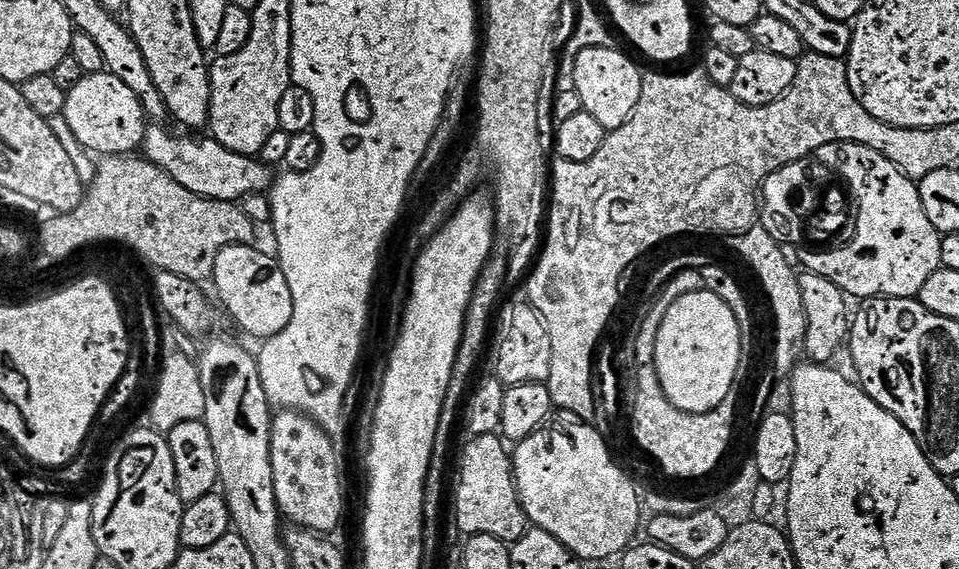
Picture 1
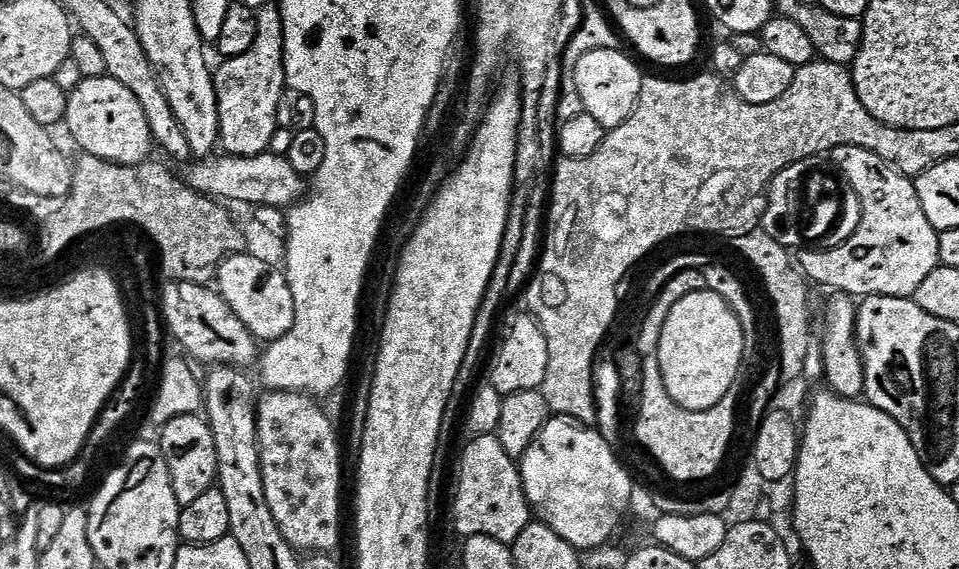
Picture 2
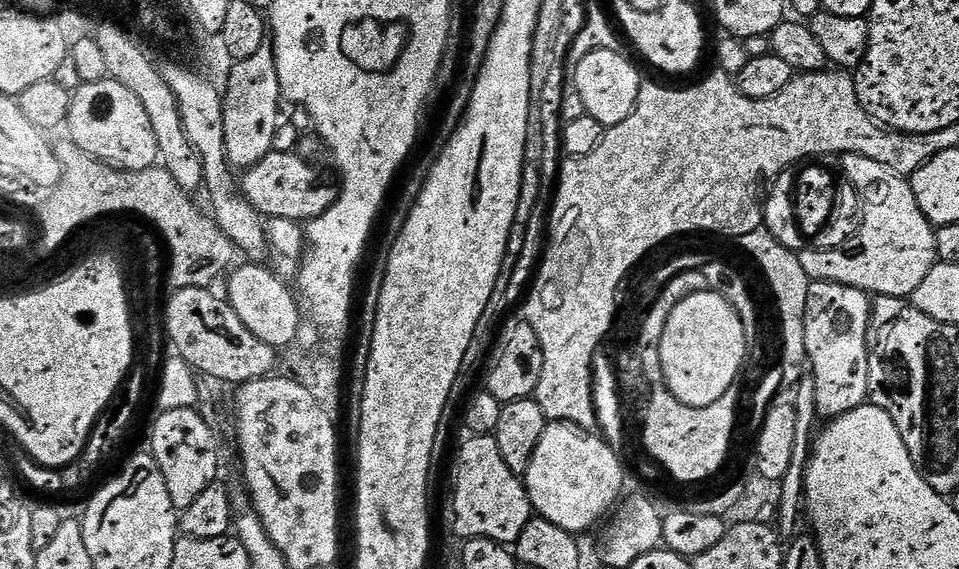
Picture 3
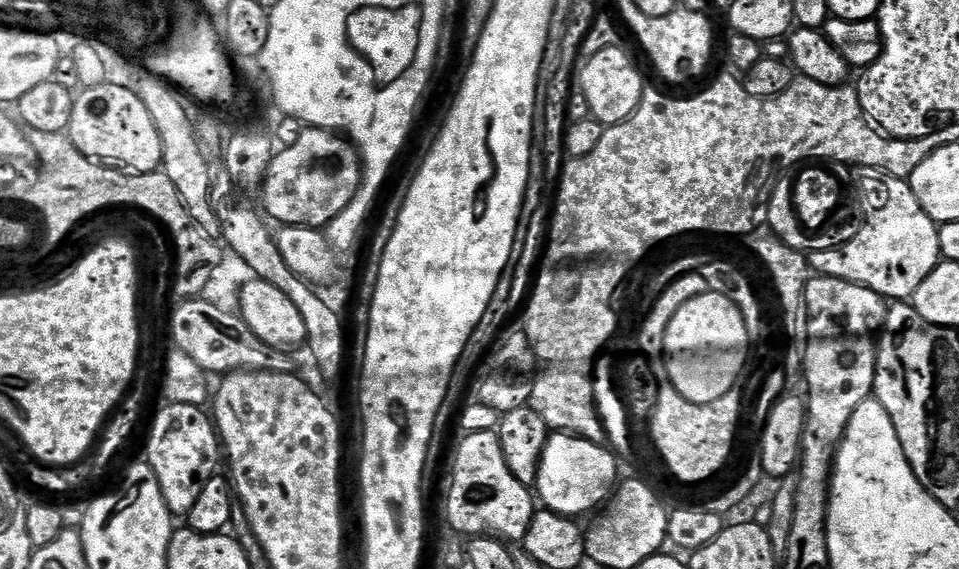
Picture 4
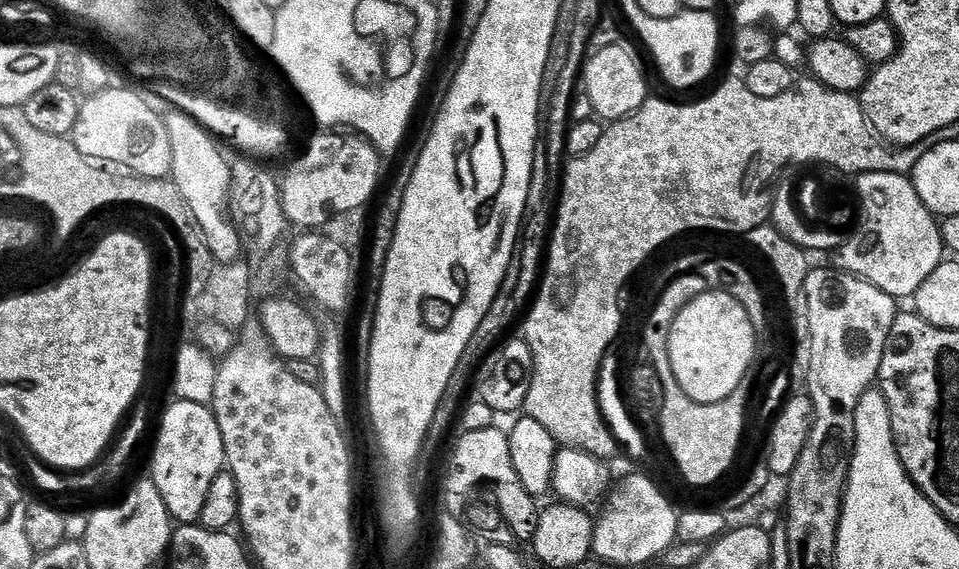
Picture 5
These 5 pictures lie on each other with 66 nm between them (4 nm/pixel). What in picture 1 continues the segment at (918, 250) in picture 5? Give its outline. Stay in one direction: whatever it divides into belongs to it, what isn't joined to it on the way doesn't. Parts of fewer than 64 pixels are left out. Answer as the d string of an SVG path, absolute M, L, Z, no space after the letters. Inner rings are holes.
M834 142L830 146L822 146L814 154L815 159L825 168L832 169L848 183L852 199L856 206L856 229L851 240L843 246L827 250L804 250L799 253L801 269L821 275L834 286L841 289L848 298L883 298L886 296L919 297L922 286L926 286L926 278L941 268L942 233L926 218L926 210L922 210L922 198L917 181L911 180L890 158L882 158L878 150L870 150L870 146L861 144L843 144Z

